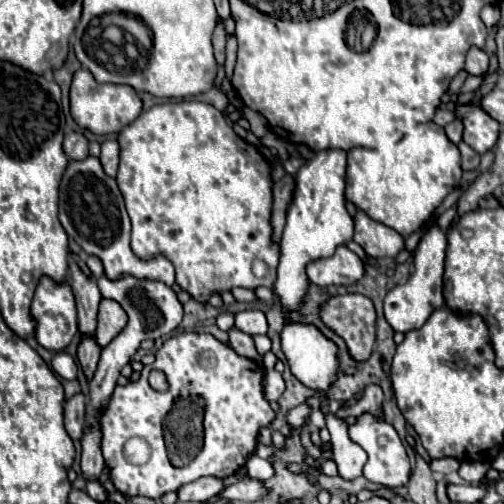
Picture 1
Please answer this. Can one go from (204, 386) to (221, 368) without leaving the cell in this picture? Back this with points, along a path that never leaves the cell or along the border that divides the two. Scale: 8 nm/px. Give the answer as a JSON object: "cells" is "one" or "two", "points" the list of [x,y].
{"cells":"one","points":[[215,384]]}

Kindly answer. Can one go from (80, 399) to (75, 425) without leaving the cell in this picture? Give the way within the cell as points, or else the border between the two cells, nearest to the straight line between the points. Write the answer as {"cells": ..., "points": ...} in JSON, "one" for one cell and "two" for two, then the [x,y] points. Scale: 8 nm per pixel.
{"cells":"one","points":[[68,421]]}

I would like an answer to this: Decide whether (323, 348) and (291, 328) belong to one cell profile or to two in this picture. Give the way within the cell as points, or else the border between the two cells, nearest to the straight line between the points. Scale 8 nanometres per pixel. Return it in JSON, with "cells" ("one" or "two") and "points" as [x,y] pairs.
{"cells":"one","points":[[308,337]]}

